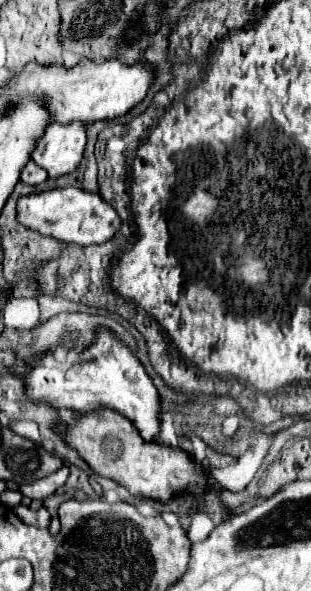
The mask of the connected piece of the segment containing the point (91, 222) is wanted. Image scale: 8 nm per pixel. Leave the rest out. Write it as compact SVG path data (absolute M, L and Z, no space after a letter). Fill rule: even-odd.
M73 186L21 196L17 200L17 222L25 228L41 232L43 236L51 236L55 240L63 240L65 244L69 242L79 246L103 244L111 240L121 226L117 212L105 200L101 200L99 194L91 194Z

